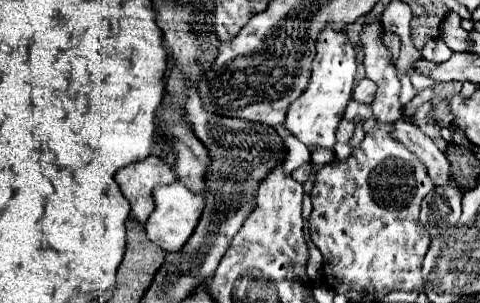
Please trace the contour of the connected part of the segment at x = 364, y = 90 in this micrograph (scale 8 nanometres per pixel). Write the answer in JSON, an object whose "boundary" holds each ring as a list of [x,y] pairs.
{"boundary":[[[363,78],[355,88],[353,88],[353,100],[355,102],[361,102],[361,104],[371,104],[373,102],[373,94],[375,94],[377,86],[369,80],[369,78]]]}

